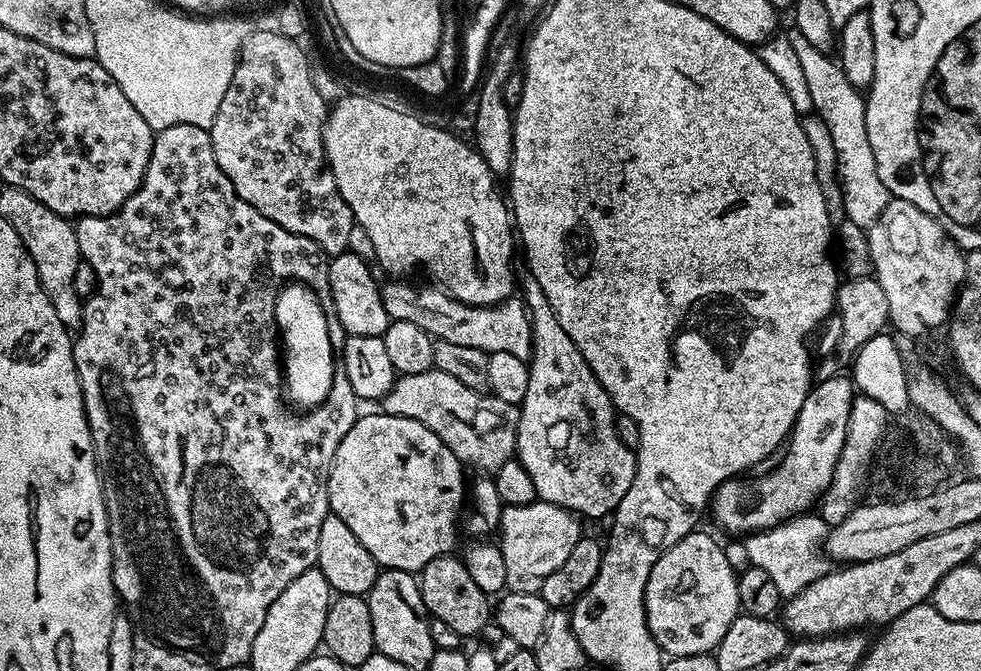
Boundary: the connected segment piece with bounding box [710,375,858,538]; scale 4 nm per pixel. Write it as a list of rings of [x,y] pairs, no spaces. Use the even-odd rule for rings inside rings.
[[[847,375],[828,376],[821,384],[820,381],[813,383],[812,389],[806,394],[806,402],[802,402],[802,410],[798,410],[791,437],[782,455],[775,461],[776,468],[770,469],[757,480],[737,478],[718,486],[710,501],[713,522],[722,531],[732,532],[728,534],[733,537],[744,538],[751,533],[776,527],[793,516],[807,513],[832,484],[836,463],[844,449],[850,426],[852,404],[857,395]]]

